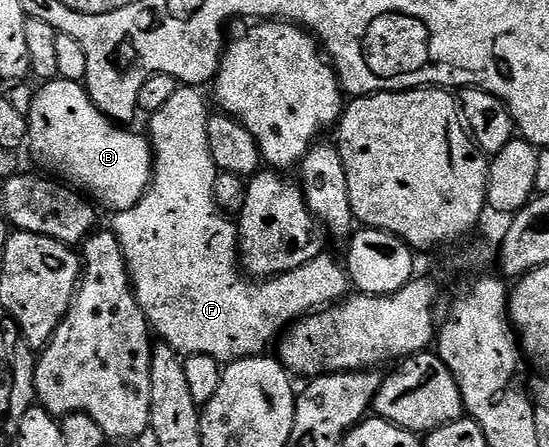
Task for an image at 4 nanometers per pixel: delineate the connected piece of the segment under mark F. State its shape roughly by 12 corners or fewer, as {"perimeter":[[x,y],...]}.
{"perimeter":[[199,87],[151,113],[152,183],[111,217],[177,354],[259,356],[347,297],[322,254],[242,271]]}

